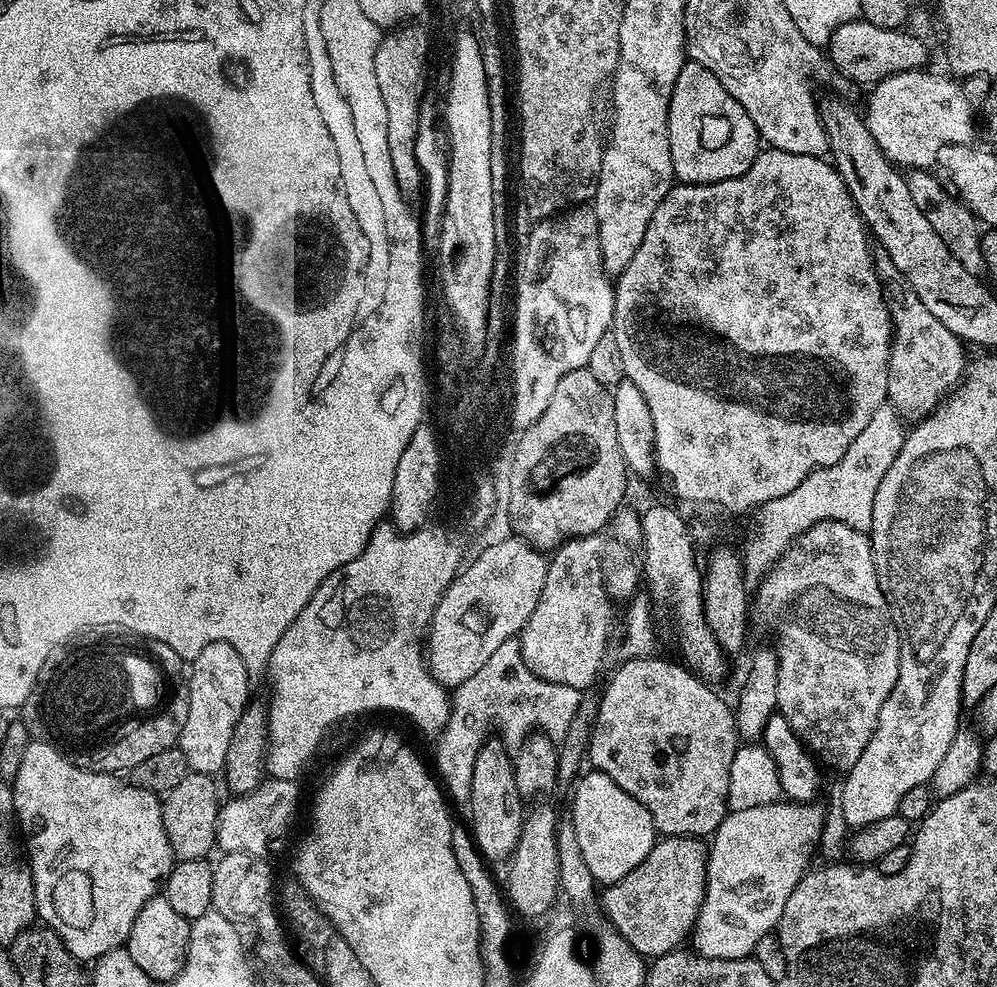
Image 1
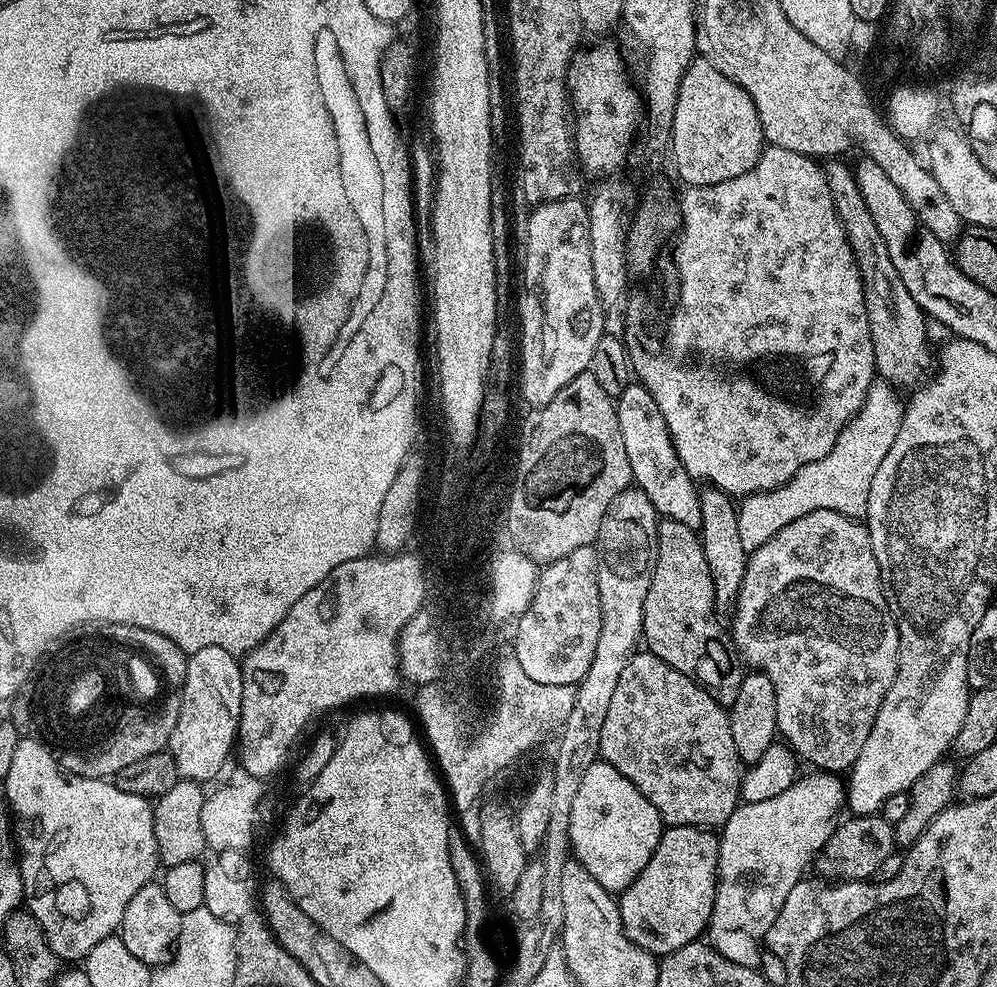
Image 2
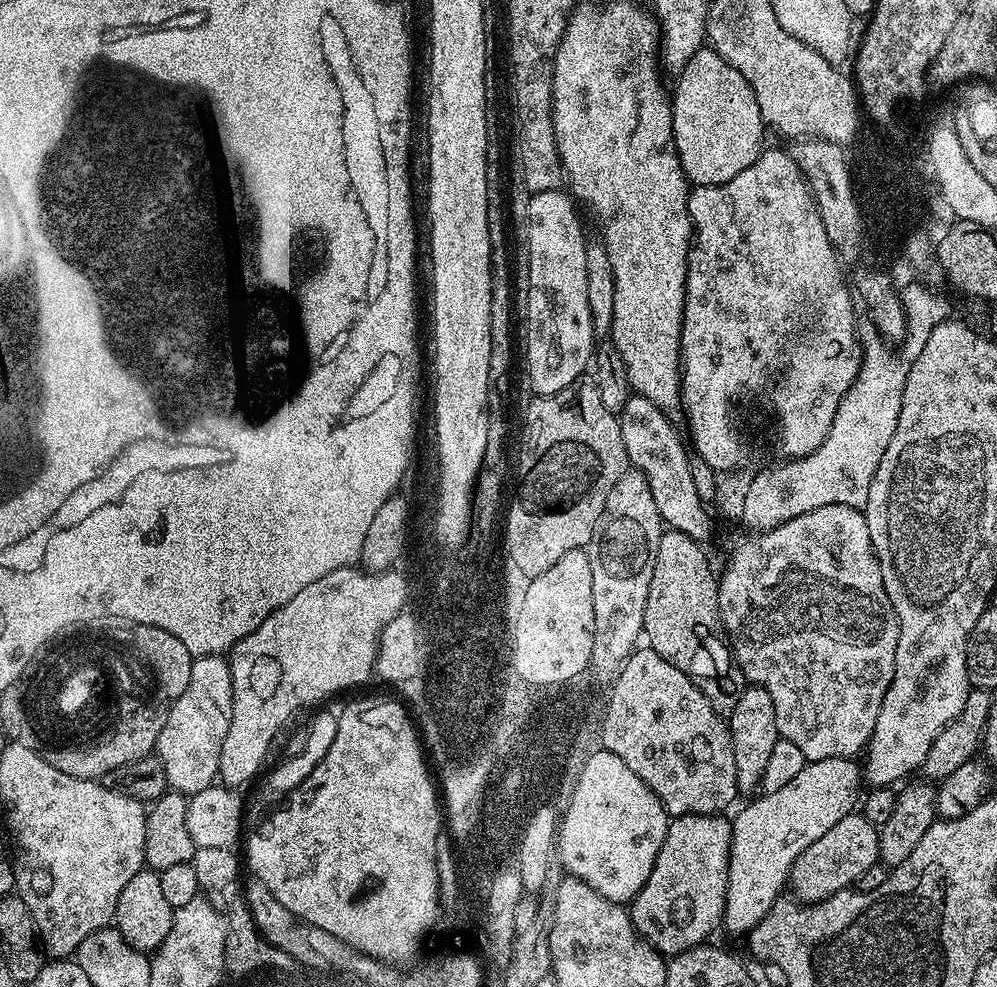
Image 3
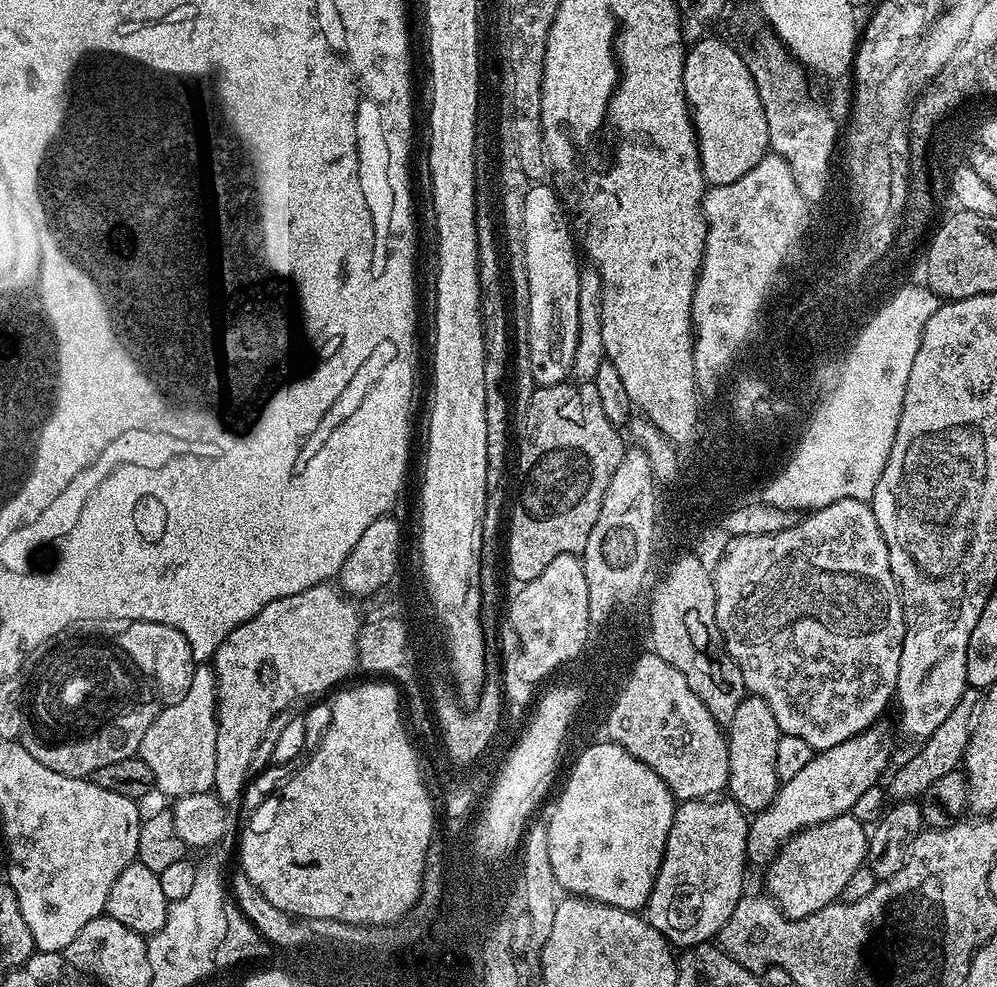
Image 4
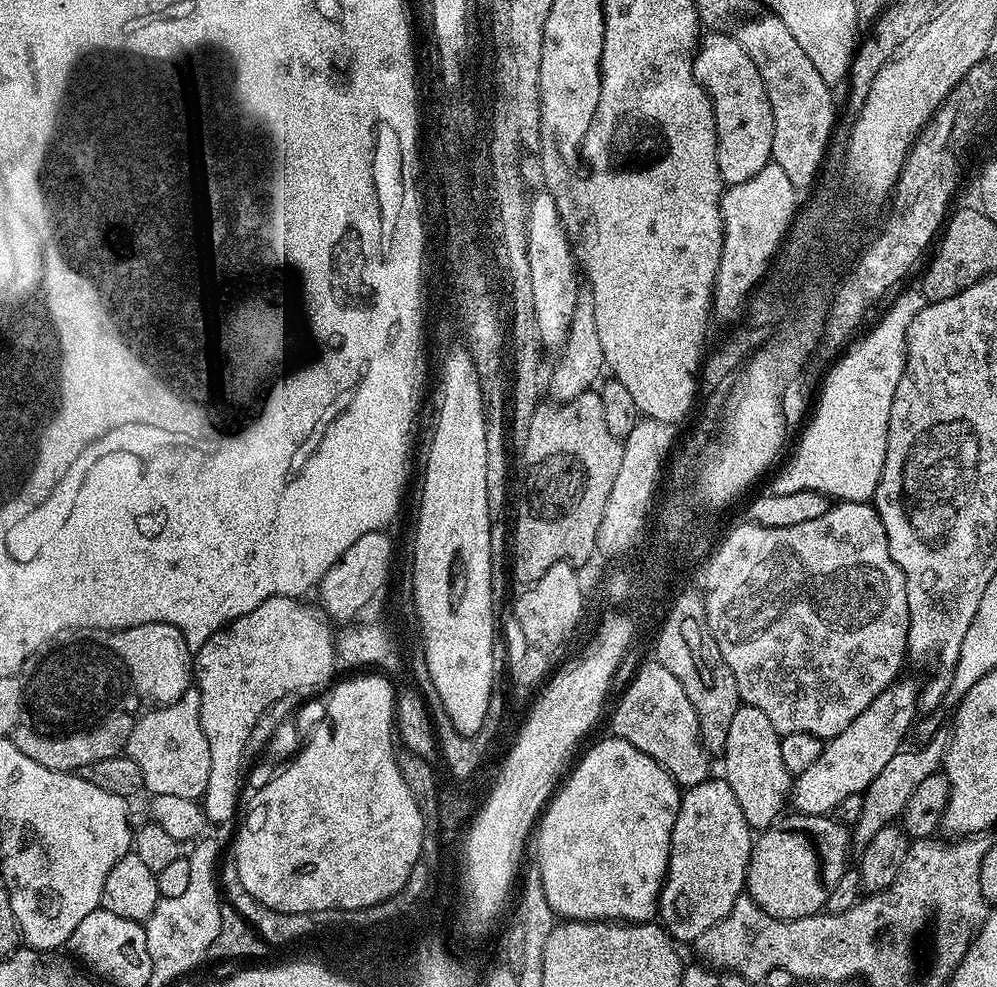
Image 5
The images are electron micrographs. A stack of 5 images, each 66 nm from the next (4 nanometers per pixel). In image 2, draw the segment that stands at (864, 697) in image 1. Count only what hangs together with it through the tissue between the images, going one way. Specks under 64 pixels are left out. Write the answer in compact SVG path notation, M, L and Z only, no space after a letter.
M814 510L794 522L790 522L770 542L758 546L748 558L746 572L742 578L742 584L736 595L736 602L731 609L732 632L730 628L730 640L735 651L740 651L739 659L749 665L749 669L764 672L766 678L774 685L778 698L778 726L777 733L782 737L801 761L804 760L816 770L823 770L833 774L844 774L852 767L852 763L858 758L870 730L874 726L874 718L878 714L878 706L882 706L882 698L886 698L886 690L894 682L894 674L898 666L898 654L900 653L900 632L896 628L896 618L888 609L888 599L884 596L884 587L880 581L880 567L874 558L872 543L868 537L868 529L859 519L843 516L834 510Z

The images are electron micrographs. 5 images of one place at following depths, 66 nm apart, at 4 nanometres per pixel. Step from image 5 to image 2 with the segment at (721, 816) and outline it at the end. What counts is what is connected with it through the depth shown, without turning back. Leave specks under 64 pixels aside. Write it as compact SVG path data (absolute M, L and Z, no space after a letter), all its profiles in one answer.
M690 826L665 827L654 854L650 854L650 862L642 866L642 874L638 874L638 878L634 878L634 882L630 882L630 886L618 896L622 926L630 942L642 946L642 950L657 958L663 958L674 950L682 950L682 946L697 943L705 935L716 897L719 849L720 838L715 831Z

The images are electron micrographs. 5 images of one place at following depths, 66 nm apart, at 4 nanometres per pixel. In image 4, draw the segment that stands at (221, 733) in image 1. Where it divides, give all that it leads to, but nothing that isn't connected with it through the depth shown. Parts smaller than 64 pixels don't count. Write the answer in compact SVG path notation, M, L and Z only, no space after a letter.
M211 667L195 669L193 682L180 702L157 711L154 722L142 737L140 760L154 774L154 788L171 798L213 791L214 758L218 746L216 725L216 674Z

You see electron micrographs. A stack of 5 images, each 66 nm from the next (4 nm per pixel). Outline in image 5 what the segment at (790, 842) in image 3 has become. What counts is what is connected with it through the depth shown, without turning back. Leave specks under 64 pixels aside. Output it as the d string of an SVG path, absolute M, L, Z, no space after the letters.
M897 679L885 692L878 694L878 698L842 730L842 734L833 736L821 747L810 770L802 770L802 774L795 777L790 800L793 805L796 803L797 813L806 816L835 813L843 800L867 792L870 782L886 770L886 762L901 751L903 744L900 743L907 738L912 719L918 713L918 684L904 679Z

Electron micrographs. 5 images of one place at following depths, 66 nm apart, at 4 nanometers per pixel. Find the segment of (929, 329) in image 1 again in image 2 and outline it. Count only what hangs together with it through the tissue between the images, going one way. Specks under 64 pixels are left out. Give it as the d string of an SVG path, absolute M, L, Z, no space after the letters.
M840 162L829 163L832 165L824 168L824 177L830 186L836 213L846 230L846 238L850 242L860 276L864 280L864 301L874 342L874 358L879 379L897 390L915 389L929 375L934 364L934 352L928 349L925 312L914 302L899 277L898 269L882 240L881 231L878 226L874 226L874 218L870 218L866 202L862 202L862 194L856 185L853 169L849 165L847 168L844 164L836 163Z

